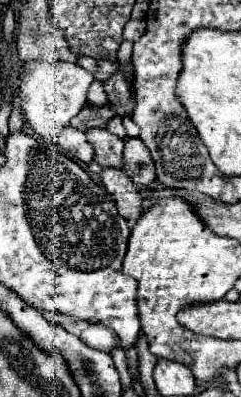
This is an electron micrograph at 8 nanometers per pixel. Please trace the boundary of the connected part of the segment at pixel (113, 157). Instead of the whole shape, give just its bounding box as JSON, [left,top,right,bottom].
[89,130,123,168]

